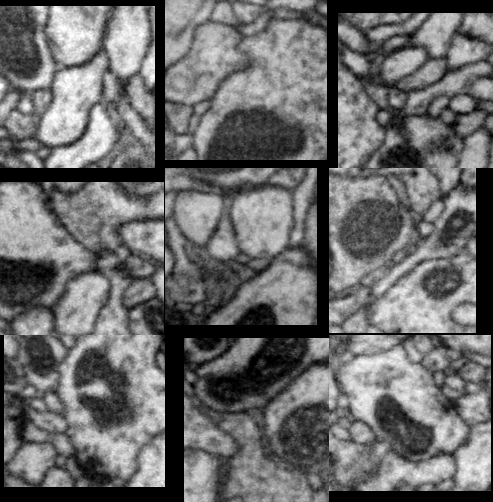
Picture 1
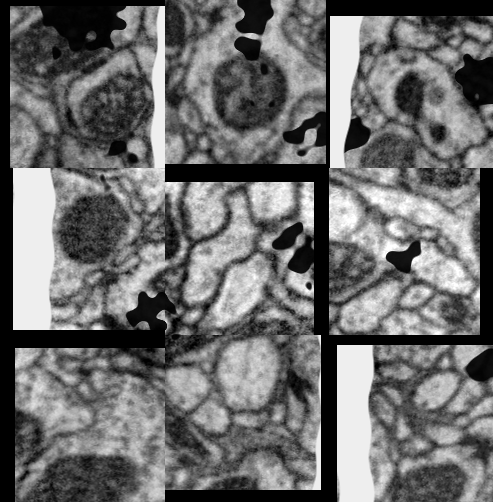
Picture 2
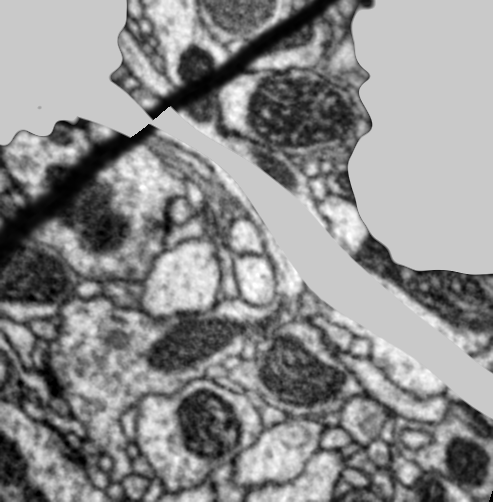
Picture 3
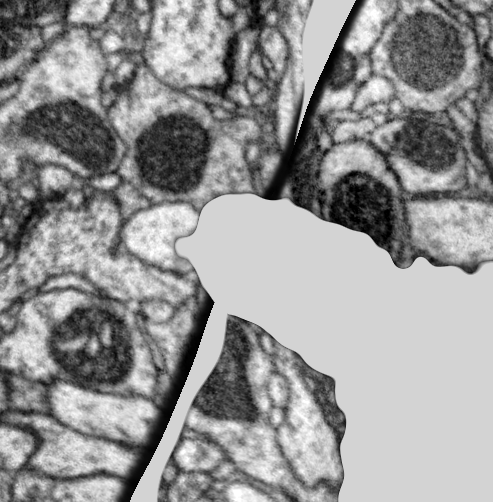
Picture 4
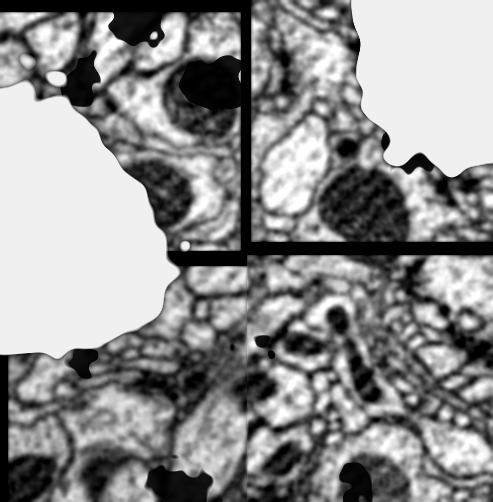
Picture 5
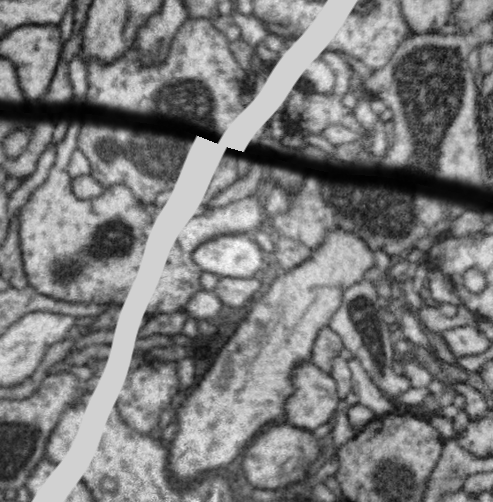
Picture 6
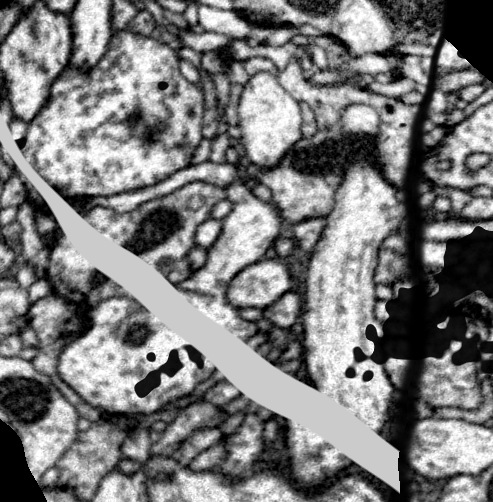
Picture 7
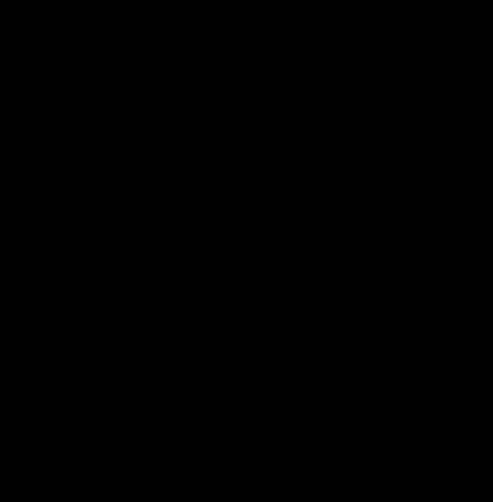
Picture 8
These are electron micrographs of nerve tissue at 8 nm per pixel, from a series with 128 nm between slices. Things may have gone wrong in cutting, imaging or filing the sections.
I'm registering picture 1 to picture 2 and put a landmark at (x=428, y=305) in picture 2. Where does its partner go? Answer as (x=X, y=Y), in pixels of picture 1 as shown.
(x=136, y=321)

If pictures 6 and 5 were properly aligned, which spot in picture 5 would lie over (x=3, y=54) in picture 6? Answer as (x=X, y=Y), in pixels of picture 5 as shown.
(x=12, y=47)

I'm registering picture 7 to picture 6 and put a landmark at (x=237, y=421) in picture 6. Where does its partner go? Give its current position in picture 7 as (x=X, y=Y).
(x=361, y=408)

